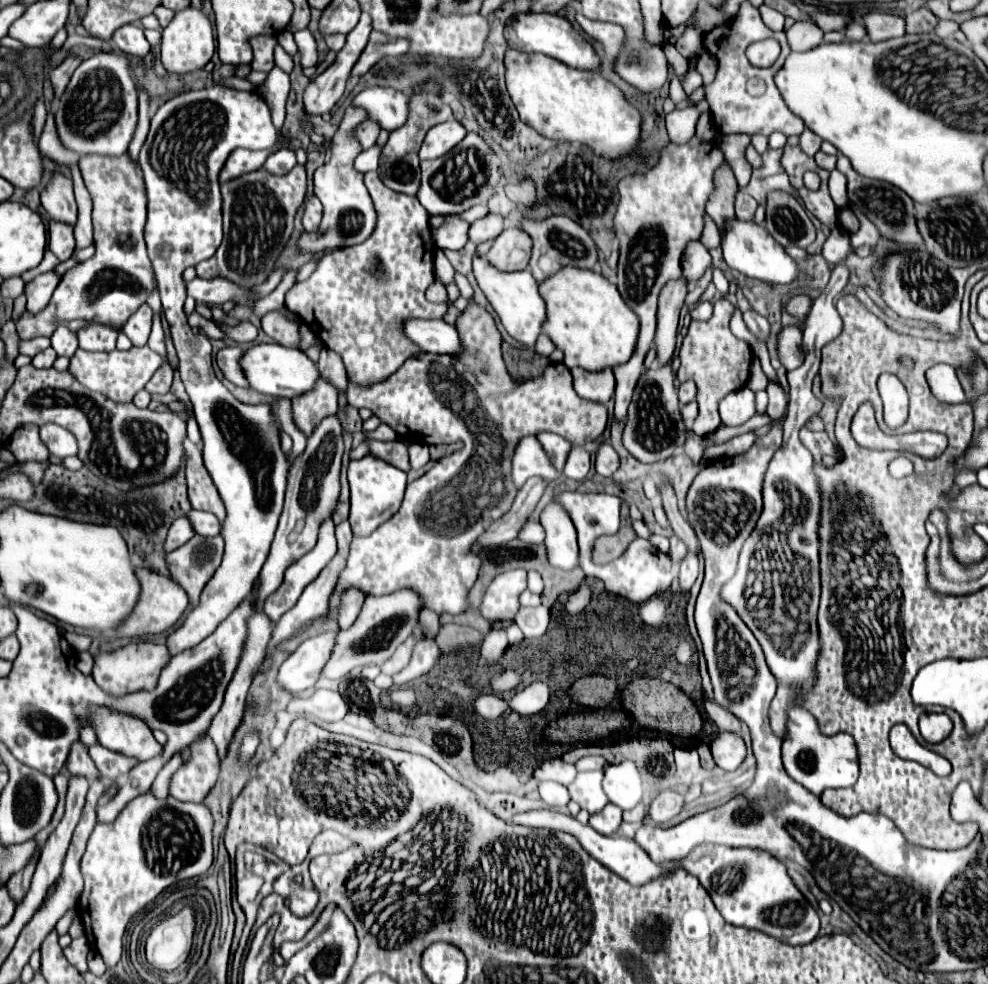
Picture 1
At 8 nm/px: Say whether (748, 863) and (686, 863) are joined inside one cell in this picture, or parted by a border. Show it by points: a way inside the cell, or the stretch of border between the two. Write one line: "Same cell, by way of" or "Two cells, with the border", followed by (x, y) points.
Same cell, by way of (715, 866), (700, 863)

